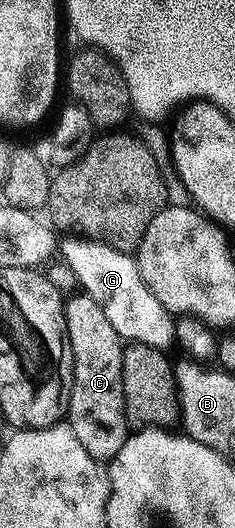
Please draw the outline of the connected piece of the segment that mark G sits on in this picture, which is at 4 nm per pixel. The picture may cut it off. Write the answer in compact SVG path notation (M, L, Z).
M64 238L59 241L58 256L74 272L77 285L87 296L94 298L98 306L102 306L106 319L110 321L110 326L114 326L121 340L161 350L173 345L176 339L173 313L168 312L166 306L150 294L146 282L142 282L135 255L119 252L97 240Z

